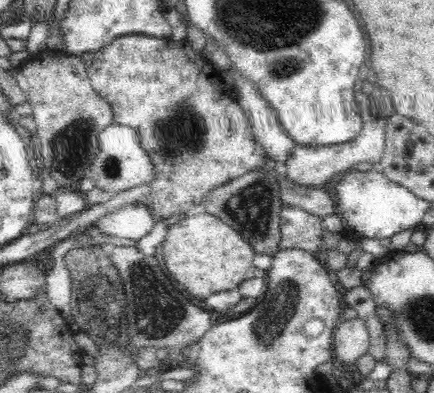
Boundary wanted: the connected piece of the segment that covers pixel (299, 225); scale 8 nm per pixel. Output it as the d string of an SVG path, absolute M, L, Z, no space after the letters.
M282 204L280 210L281 239L277 250L285 247L301 248L311 252L319 261L324 259L326 242L322 217L310 214L299 207Z

